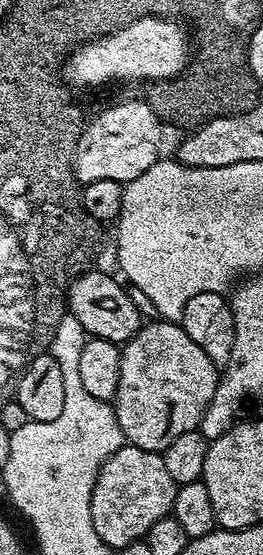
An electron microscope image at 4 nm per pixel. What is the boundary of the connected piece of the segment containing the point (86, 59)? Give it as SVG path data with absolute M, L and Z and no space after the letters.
M141 16L123 28L87 39L78 46L64 60L65 81L67 78L78 88L102 88L117 80L172 80L192 56L187 29L177 19L165 16Z

